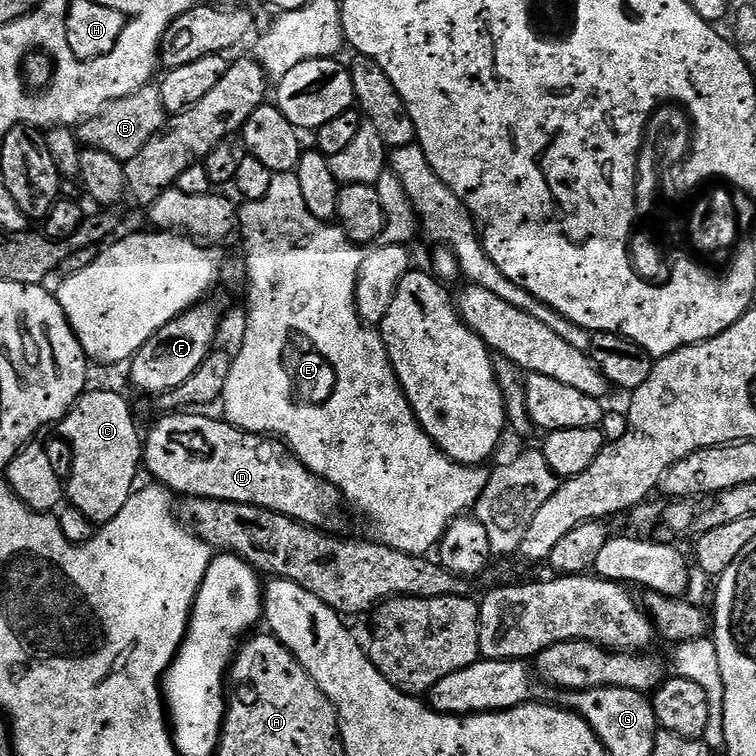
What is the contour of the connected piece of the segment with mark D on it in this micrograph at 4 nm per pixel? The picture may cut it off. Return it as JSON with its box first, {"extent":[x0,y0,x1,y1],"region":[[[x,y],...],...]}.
{"extent":[142,414,340,529],"region":[[[196,414],[161,415],[161,420],[146,432],[142,444],[142,464],[155,483],[163,484],[174,494],[181,492],[184,498],[253,504],[309,524],[312,528],[331,529],[331,524],[340,516],[340,491],[330,481],[315,476],[283,440],[259,432],[243,432],[224,418],[211,420],[208,416],[192,415]]]}

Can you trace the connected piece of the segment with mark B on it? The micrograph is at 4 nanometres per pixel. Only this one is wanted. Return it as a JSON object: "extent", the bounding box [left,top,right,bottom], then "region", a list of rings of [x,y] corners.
{"extent":[78,86,166,161],"region":[[[156,86],[140,88],[121,100],[110,102],[104,111],[85,120],[78,128],[78,139],[84,148],[111,154],[115,160],[128,161],[154,138],[166,123],[166,113],[160,101],[160,89]]]}

